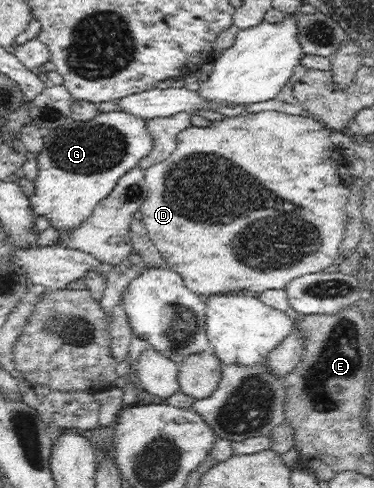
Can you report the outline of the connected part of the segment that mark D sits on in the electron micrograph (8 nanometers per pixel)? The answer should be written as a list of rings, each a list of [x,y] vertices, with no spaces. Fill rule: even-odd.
[[[245,110],[236,116],[212,121],[211,125],[206,127],[190,125],[188,128],[184,128],[182,132],[178,133],[177,145],[172,156],[143,170],[149,194],[141,207],[141,222],[168,268],[180,274],[190,291],[206,298],[213,294],[238,292],[239,290],[261,293],[268,289],[285,289],[290,281],[294,281],[294,278],[324,271],[339,262],[338,248],[344,240],[347,223],[346,202],[348,202],[350,190],[342,182],[342,178],[336,174],[336,166],[332,164],[332,162],[336,162],[336,160],[332,160],[332,152],[337,152],[337,149],[330,139],[331,131],[321,121],[308,114],[291,115],[275,110],[257,112]],[[226,180],[228,180],[228,188],[216,188],[216,186],[224,184]]]

